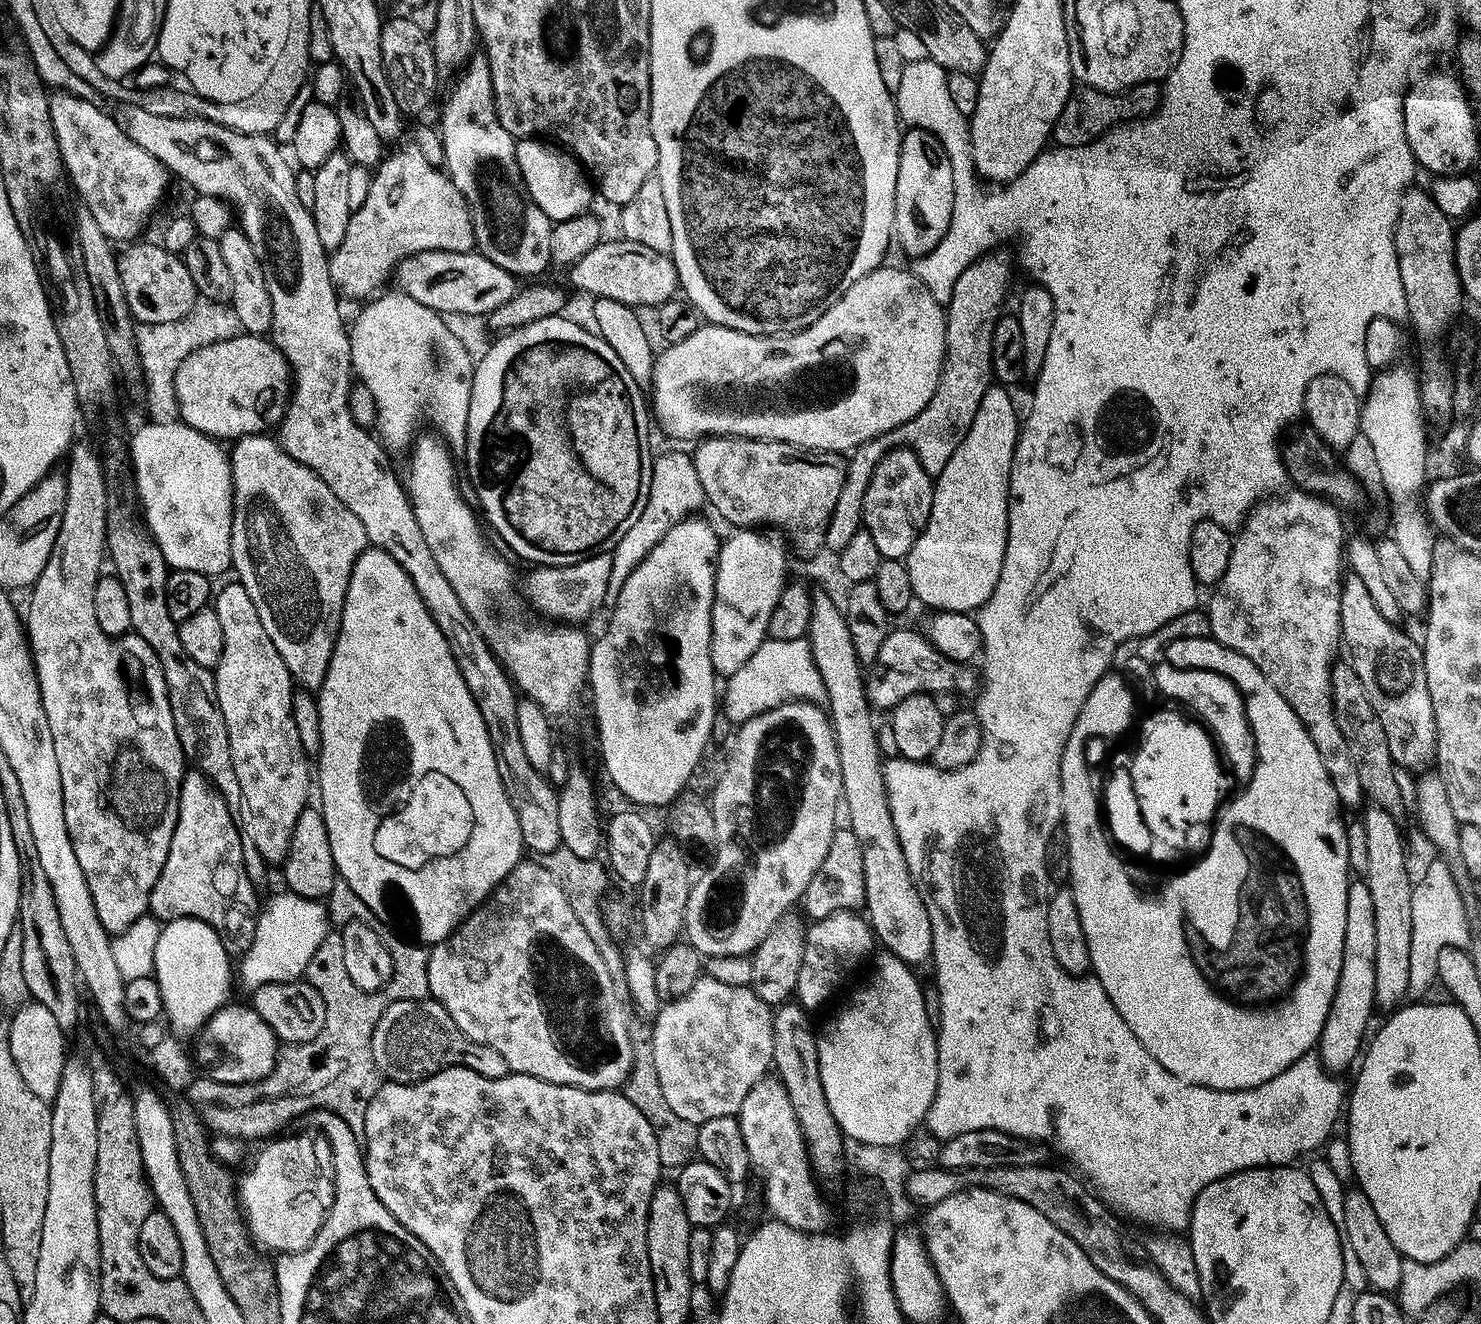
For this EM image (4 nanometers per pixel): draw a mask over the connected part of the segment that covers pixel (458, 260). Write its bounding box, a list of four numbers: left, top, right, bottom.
[394,250,520,318]

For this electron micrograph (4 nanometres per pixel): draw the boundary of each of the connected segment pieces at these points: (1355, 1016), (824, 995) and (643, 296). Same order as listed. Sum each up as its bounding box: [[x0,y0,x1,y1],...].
[[1318,878,1376,1074],[794,912,874,1008],[571,238,677,310]]

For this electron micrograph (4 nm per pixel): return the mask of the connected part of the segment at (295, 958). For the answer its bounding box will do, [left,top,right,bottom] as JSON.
[238,891,330,989]

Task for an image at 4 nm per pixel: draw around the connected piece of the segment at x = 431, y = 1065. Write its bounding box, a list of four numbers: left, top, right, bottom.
[372,998,510,1084]

